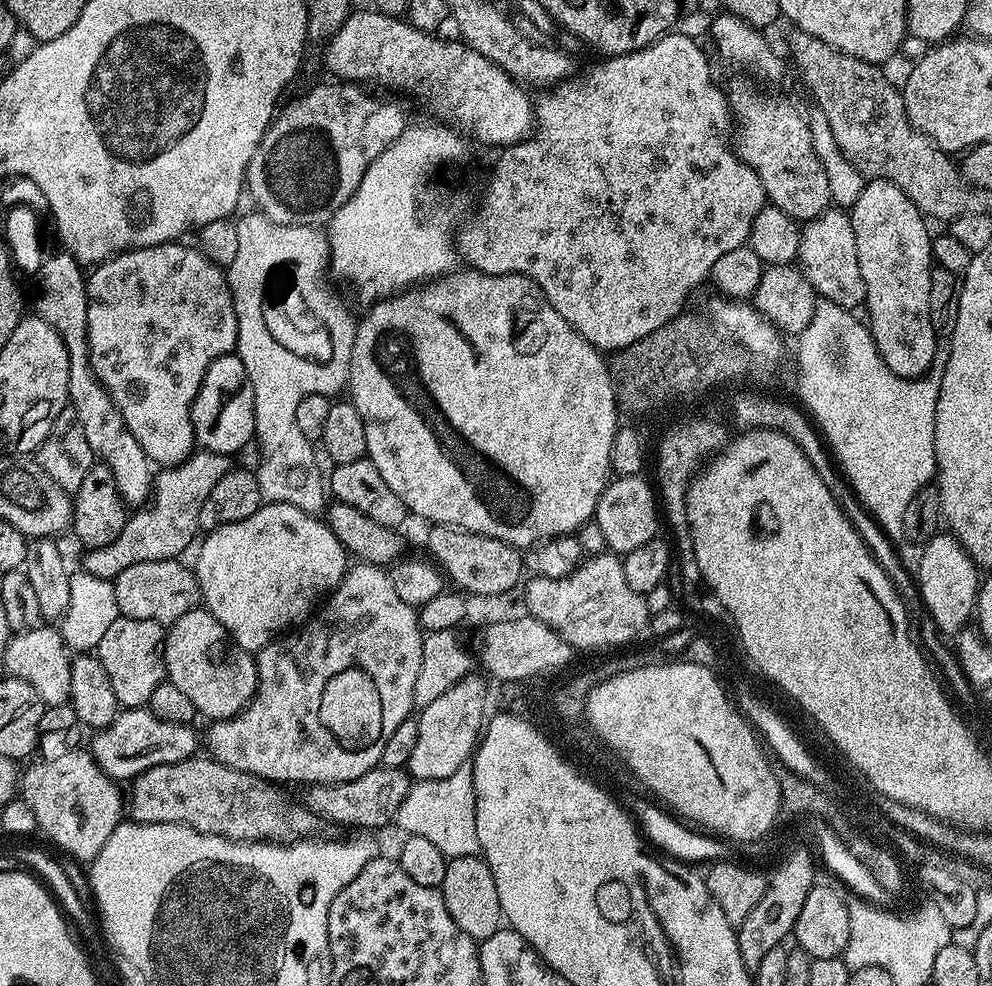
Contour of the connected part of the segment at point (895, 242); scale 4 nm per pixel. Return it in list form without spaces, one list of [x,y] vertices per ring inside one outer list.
[[[869,179],[862,190],[862,192],[855,197],[852,207],[849,211],[851,224],[854,226],[855,242],[857,243],[858,264],[859,270],[862,273],[863,285],[866,286],[864,308],[868,310],[868,327],[873,340],[882,355],[883,361],[894,374],[899,377],[906,377],[908,379],[919,379],[923,375],[927,375],[929,367],[933,364],[934,352],[936,352],[937,335],[933,326],[930,323],[930,278],[932,277],[932,270],[934,261],[932,259],[932,234],[929,234],[926,218],[902,190],[898,186],[890,182],[888,179]]]

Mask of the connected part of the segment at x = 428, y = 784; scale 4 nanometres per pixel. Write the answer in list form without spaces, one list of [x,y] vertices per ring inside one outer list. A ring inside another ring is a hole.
[[[463,763],[457,773],[447,778],[415,781],[399,806],[394,822],[405,831],[405,835],[429,839],[448,859],[477,855],[480,843],[471,763]]]

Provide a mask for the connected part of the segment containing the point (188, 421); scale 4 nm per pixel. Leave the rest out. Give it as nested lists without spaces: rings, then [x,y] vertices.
[[[184,242],[155,244],[149,248],[132,248],[128,252],[118,253],[111,260],[104,261],[103,264],[95,265],[86,276],[90,366],[94,370],[98,382],[102,382],[102,386],[110,394],[114,406],[118,406],[118,410],[122,410],[122,418],[126,418],[126,426],[130,426],[130,434],[134,434],[134,438],[138,438],[142,450],[156,466],[181,464],[183,460],[187,460],[192,455],[197,447],[192,425],[192,403],[202,386],[202,378],[206,378],[206,370],[210,370],[210,362],[223,356],[233,355],[237,351],[238,318],[235,316],[234,298],[225,269],[214,263],[213,260],[206,259],[203,252],[195,247],[192,248],[187,248]]]

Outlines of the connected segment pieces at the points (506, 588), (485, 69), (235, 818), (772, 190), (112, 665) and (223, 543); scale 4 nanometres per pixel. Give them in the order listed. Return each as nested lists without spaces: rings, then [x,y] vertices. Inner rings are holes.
[[[434,524],[427,529],[428,552],[437,568],[461,593],[473,592],[476,596],[504,596],[521,587],[520,575],[525,575],[521,549],[498,538],[454,528],[451,524]]]
[[[354,10],[346,18],[331,40],[323,45],[324,64],[333,72],[333,77],[361,86],[377,84],[380,88],[397,88],[400,92],[413,92],[428,100],[428,104],[449,125],[457,129],[468,128],[467,135],[480,144],[517,144],[525,139],[534,127],[534,104],[524,94],[525,89],[511,76],[507,76],[490,58],[475,52],[473,48],[455,39],[443,39],[439,35],[420,32],[407,19],[387,16],[379,10],[360,12]]]
[[[197,754],[188,760],[174,762],[166,766],[154,766],[135,777],[131,781],[130,787],[132,787],[132,796],[130,792],[126,800],[126,808],[135,823],[184,824],[208,837],[221,836],[226,840],[235,840],[237,844],[262,844],[265,842],[291,844],[294,840],[311,837],[315,833],[312,831],[322,824],[321,817],[311,809],[288,802],[276,789],[279,787],[273,781],[263,780],[242,770],[234,770],[204,754]]]
[[[744,84],[728,88],[726,95],[734,117],[734,151],[746,166],[754,170],[754,174],[758,174],[767,203],[797,222],[813,220],[828,211],[832,204],[830,182],[826,182],[826,170],[822,170],[822,160],[814,150],[805,113],[800,113],[790,101],[780,96],[755,96]]]
[[[119,615],[98,642],[94,655],[102,662],[106,675],[114,685],[114,698],[118,698],[121,709],[145,707],[150,702],[150,694],[154,694],[159,684],[165,683],[165,635],[166,628],[163,624]]]
[[[263,503],[250,518],[205,536],[194,563],[203,607],[222,622],[239,648],[253,654],[287,633],[291,624],[307,621],[350,567],[348,552],[327,523],[297,506]]]

